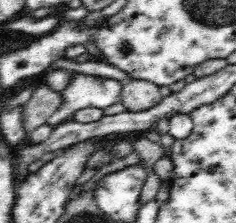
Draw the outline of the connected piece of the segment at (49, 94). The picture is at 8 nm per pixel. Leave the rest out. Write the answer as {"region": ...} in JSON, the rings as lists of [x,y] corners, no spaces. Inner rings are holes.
{"region":[[[48,86],[36,88],[28,102],[23,105],[23,129],[29,136],[40,125],[47,124],[47,120],[61,107],[62,98],[60,92],[54,91]]]}

